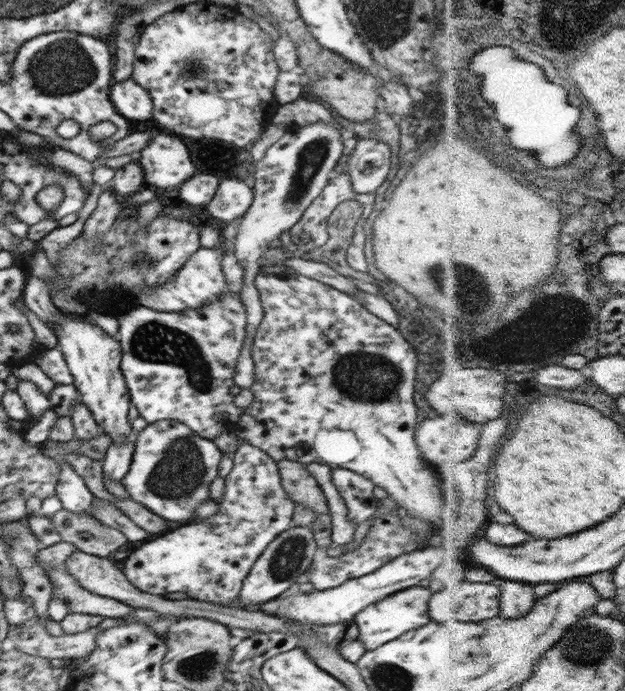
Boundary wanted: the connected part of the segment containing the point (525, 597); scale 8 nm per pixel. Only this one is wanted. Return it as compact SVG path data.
M506 582L504 584L504 618L520 618L528 616L539 599L536 596L536 588L530 584L520 582Z

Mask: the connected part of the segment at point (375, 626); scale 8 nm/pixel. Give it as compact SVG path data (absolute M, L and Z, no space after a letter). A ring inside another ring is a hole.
M417 585L390 594L378 602L370 603L364 610L356 614L354 622L359 632L358 640L366 647L366 650L374 650L387 642L402 636L408 630L420 628L430 622L428 616L428 600L431 597L431 590L425 585Z

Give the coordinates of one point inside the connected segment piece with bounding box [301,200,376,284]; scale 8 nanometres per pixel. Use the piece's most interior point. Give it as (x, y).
(340, 226)

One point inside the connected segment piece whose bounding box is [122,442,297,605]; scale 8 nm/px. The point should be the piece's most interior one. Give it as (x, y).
(209, 560)

